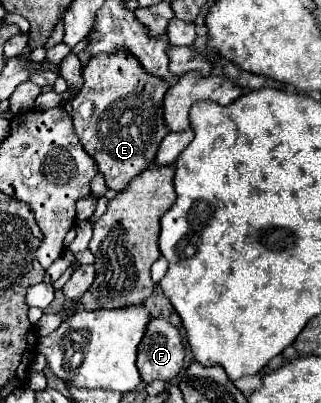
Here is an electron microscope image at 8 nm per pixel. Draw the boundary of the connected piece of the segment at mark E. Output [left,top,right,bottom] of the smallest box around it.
[72,50,170,192]

